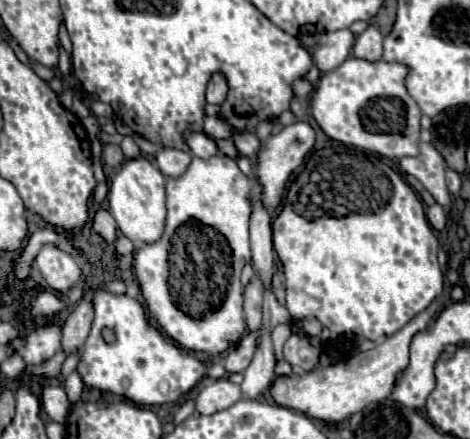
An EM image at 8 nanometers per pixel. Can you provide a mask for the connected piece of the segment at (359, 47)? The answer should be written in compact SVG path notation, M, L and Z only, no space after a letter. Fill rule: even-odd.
M370 25L364 33L356 37L352 55L366 61L380 61L382 57L382 35L376 25Z

